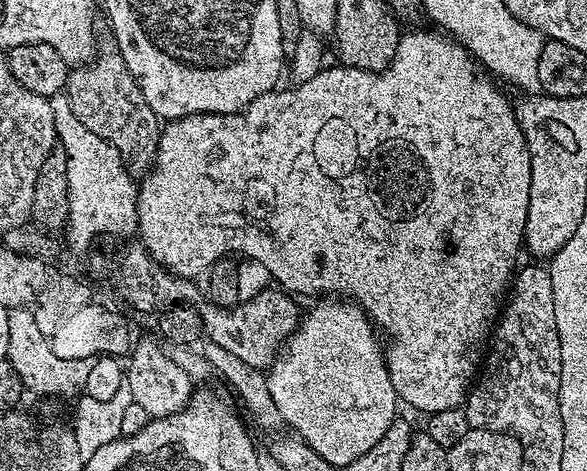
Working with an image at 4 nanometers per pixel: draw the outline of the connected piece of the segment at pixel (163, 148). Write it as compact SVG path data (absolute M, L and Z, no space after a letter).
M436 28L433 29L413 29L410 33L409 30L402 32L401 42L395 51L395 59L382 73L368 73L365 69L351 69L337 63L334 64L334 69L322 67L315 75L315 79L307 79L294 84L292 86L294 89L278 87L271 93L259 95L259 99L255 99L246 109L240 109L237 113L196 113L195 115L187 115L168 122L161 130L161 138L159 139L157 154L153 160L153 168L140 178L137 191L137 228L139 238L141 237L139 239L140 244L144 246L150 256L162 264L163 267L173 272L175 276L197 279L200 273L202 276L215 262L228 258L230 255L237 255L233 253L242 253L245 257L254 257L277 280L274 282L290 295L302 293L305 297L313 297L312 299L321 299L326 295L336 295L341 299L351 299L367 314L374 326L387 338L383 345L385 362L389 368L391 383L395 387L398 398L404 404L406 401L411 408L418 409L422 415L428 415L435 411L459 409L464 406L467 394L478 376L479 366L482 364L483 354L487 349L487 342L490 340L499 320L499 314L506 304L507 294L510 292L511 282L519 265L517 256L523 253L527 207L531 199L531 155L529 154L529 148L525 142L521 125L517 122L517 111L514 102L512 100L509 102L501 94L500 87L492 81L494 78L482 68L477 58L460 41L446 35L444 32L438 31Z

